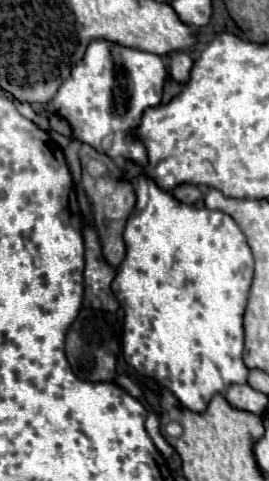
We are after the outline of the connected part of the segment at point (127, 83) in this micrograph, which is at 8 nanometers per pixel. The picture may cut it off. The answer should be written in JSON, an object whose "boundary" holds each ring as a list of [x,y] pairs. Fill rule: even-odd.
{"boundary":[[[96,39],[88,45],[84,57],[72,67],[64,85],[60,85],[52,99],[54,111],[70,123],[72,135],[78,141],[92,145],[96,151],[104,151],[104,155],[112,159],[120,155],[126,161],[146,167],[148,155],[144,143],[132,133],[132,129],[140,125],[144,109],[162,103],[166,75],[166,63],[160,55]]]}

